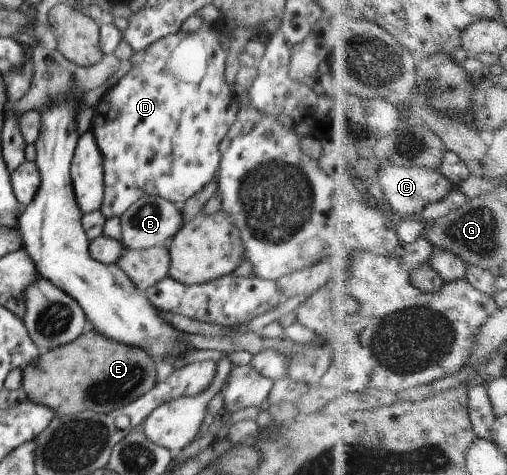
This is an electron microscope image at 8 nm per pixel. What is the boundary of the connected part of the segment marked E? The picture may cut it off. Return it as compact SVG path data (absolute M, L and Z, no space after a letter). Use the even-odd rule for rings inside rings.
M96 331L82 333L76 341L39 355L23 369L21 387L27 399L50 407L58 415L94 409L110 413L140 397L157 384L156 361L153 357L124 343L116 343Z

